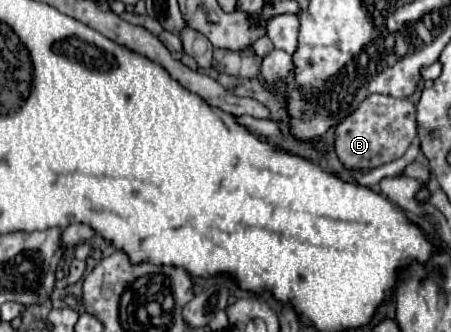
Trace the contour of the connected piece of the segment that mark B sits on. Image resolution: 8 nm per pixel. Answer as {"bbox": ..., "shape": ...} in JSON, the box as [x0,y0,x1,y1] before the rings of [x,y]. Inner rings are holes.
{"bbox":[335,94,415,168],"shape":[[[371,94],[335,126],[335,152],[345,168],[377,168],[401,158],[415,136],[415,106],[409,98]]]}

